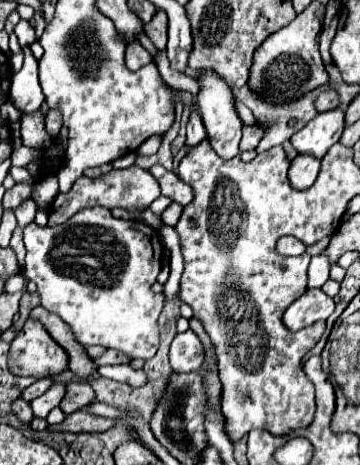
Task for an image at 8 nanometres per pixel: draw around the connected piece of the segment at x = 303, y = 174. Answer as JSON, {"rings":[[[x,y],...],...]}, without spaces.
{"rings":[[[298,154],[290,164],[288,178],[290,178],[292,188],[306,190],[314,184],[318,172],[320,172],[320,160],[318,158],[314,158],[310,154]]]}

